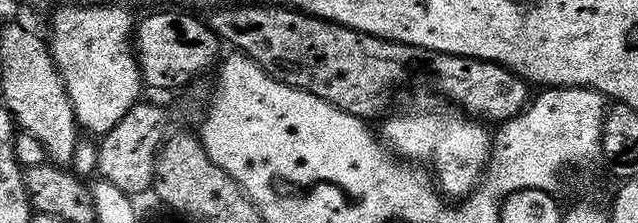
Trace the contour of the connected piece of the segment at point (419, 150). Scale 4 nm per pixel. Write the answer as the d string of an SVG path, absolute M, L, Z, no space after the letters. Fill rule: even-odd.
M412 110L397 118L389 117L383 123L382 141L395 157L409 164L423 164L430 168L439 189L449 199L463 200L476 191L487 171L494 138L487 125L456 112L451 113L447 114L444 110Z

